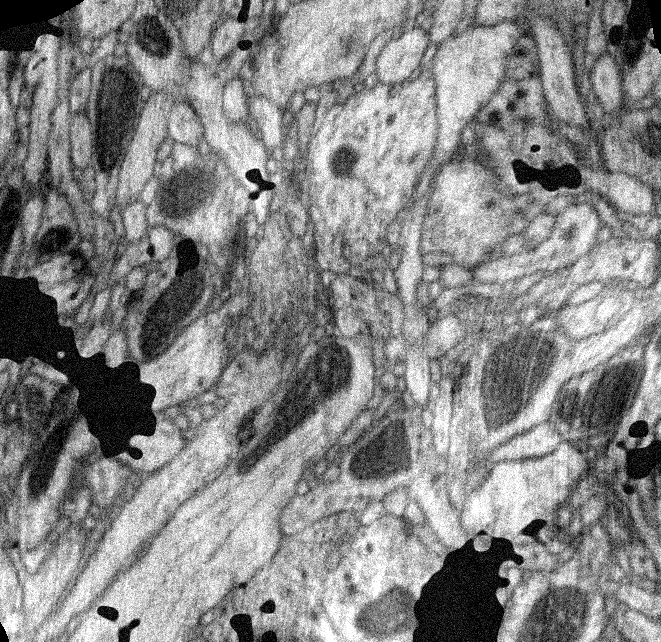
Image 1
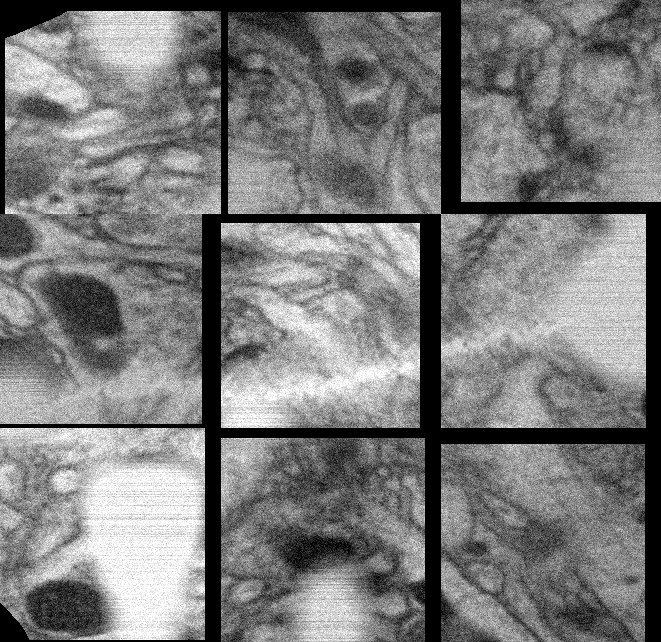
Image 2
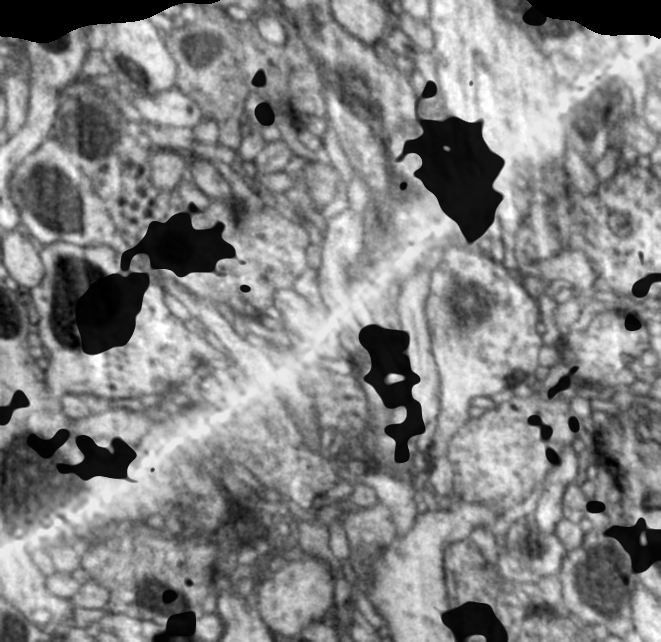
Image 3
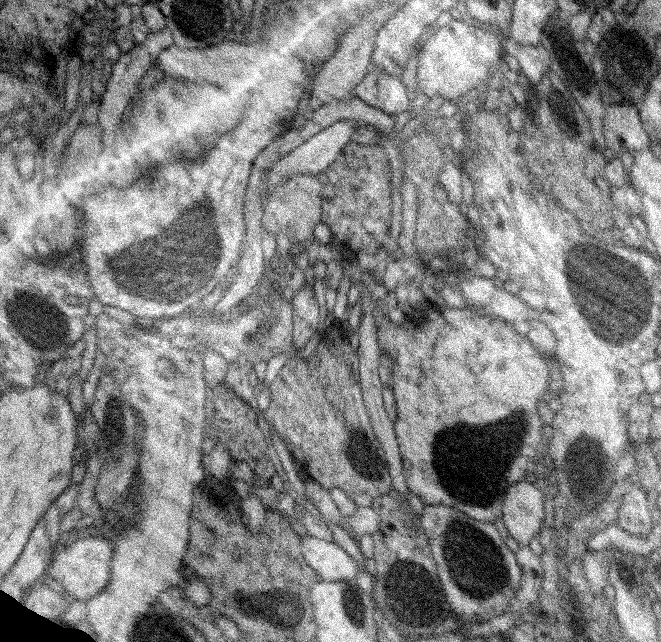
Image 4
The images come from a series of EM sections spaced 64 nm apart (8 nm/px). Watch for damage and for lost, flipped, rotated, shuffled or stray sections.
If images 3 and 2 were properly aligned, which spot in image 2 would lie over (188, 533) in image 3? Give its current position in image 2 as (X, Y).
(307, 484)

